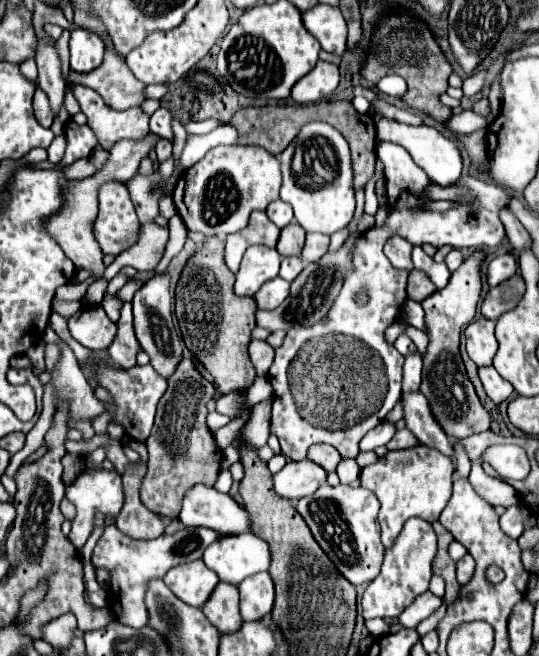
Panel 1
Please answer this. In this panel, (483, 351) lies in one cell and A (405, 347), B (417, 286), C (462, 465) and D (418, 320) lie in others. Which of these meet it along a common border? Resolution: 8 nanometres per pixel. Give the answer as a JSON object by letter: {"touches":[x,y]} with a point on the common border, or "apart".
{"A":"apart","B":"apart","C":"apart","D":"apart"}

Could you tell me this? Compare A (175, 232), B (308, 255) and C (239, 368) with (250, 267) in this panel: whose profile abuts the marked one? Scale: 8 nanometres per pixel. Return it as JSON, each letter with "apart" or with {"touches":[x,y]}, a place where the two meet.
{"A":"apart","B":"apart","C":{"touches":[235,291]}}

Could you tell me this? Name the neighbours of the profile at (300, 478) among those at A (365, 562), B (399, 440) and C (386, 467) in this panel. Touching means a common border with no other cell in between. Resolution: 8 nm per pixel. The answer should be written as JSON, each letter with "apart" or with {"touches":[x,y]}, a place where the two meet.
{"A":{"touches":[311,493]},"B":"apart","C":"apart"}

